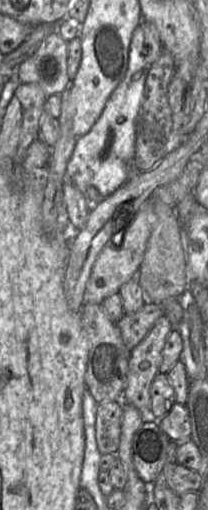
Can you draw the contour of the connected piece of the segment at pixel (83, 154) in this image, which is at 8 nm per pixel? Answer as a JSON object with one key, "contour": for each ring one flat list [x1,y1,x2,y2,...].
{"contour":[[140,23,132,33,128,68,124,78,110,95,101,116,91,130,77,138,65,177,66,181,84,194,92,186,106,198,129,179,129,164,135,157,137,120,141,110,146,77,150,69,142,53,143,43,144,33]]}

